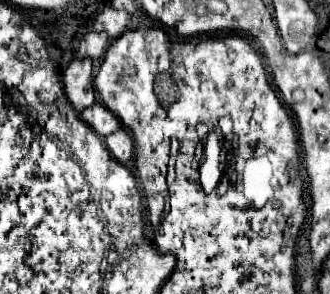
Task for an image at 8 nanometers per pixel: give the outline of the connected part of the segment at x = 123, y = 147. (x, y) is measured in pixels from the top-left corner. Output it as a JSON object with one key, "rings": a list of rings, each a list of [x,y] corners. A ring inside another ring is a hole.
{"rings":[[[120,128],[118,132],[106,136],[106,146],[114,154],[114,158],[118,158],[118,162],[122,162],[122,164],[128,162],[134,154],[134,142],[132,142],[130,134],[124,128]]]}

